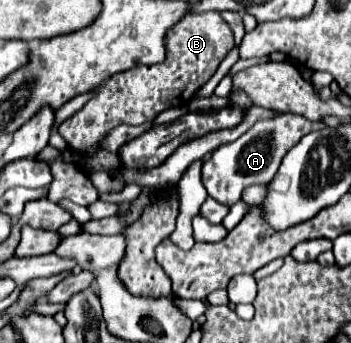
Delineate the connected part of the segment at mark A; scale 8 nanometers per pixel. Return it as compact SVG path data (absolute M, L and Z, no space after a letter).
M274 115L270 119L256 121L242 137L232 143L220 145L208 161L202 165L202 183L208 195L224 205L234 205L240 201L240 195L250 185L264 185L276 175L284 155L306 135L312 131L324 129L326 123L312 123L300 115Z

